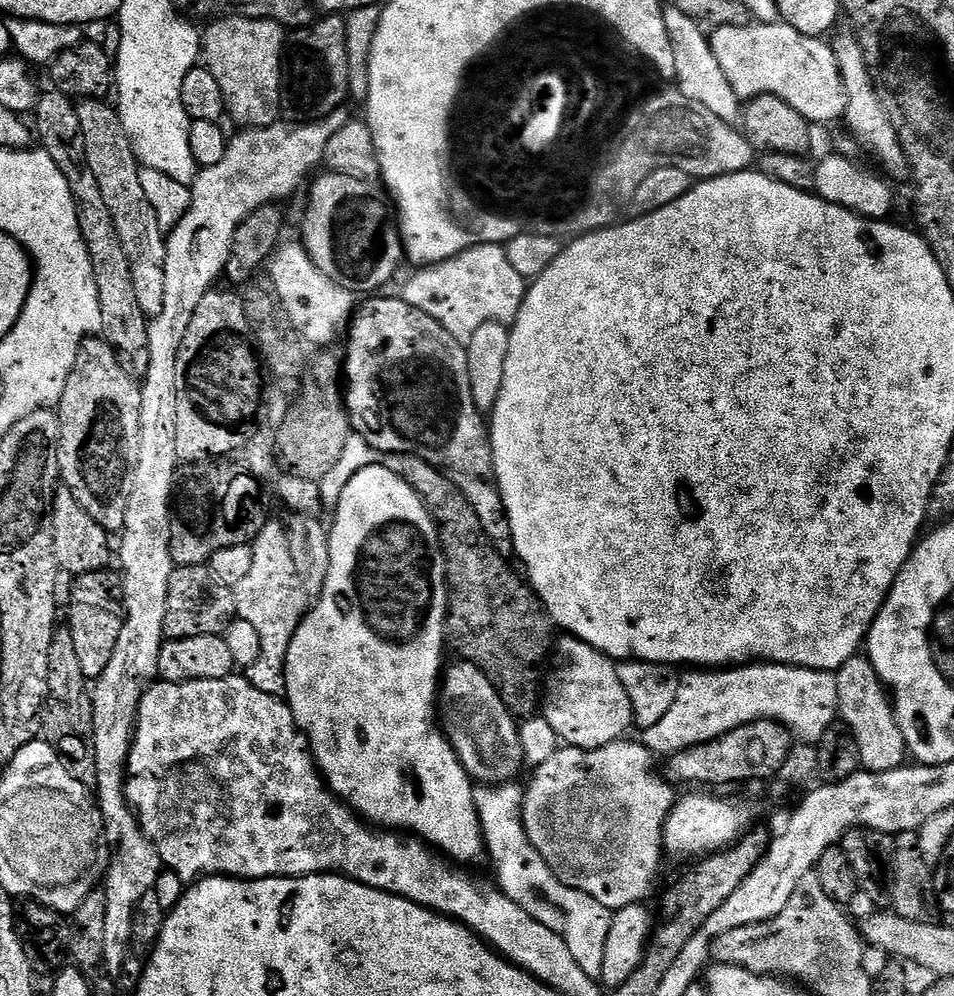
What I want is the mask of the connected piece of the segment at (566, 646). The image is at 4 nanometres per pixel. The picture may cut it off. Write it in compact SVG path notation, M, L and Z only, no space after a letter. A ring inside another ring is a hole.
M564 634L561 637L561 640L559 637L555 641L550 667L542 685L542 716L544 712L544 720L548 723L545 724L547 731L554 733L557 741L563 742L569 748L601 748L612 744L621 739L627 733L624 731L628 727L631 729L634 724L630 698L618 678L617 661L594 650L594 646L582 642L577 636Z

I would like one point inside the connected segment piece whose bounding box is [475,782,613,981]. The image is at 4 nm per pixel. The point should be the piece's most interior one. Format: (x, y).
(582, 922)

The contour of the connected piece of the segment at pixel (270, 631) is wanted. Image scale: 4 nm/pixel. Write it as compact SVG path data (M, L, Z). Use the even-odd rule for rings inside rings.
M269 522L262 530L262 534L258 534L258 538L253 540L251 545L254 562L250 565L250 574L246 574L246 578L242 578L242 582L238 582L234 589L237 617L250 622L250 626L254 626L254 630L258 630L258 638L262 638L262 652L258 654L254 666L250 666L246 670L246 675L250 686L262 690L262 694L283 697L286 686L286 678L284 677L286 654L298 626L303 622L310 607L310 597L304 592L302 582L298 578L294 558L290 558L288 534L283 523Z

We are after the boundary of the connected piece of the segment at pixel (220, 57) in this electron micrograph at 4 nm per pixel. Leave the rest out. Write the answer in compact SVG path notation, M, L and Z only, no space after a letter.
M231 14L213 19L209 24L212 25L208 29L205 27L202 32L202 60L214 78L218 78L218 86L222 86L227 115L232 115L244 128L265 128L277 123L282 116L280 81L282 61L286 56L285 29L269 20L251 20Z

